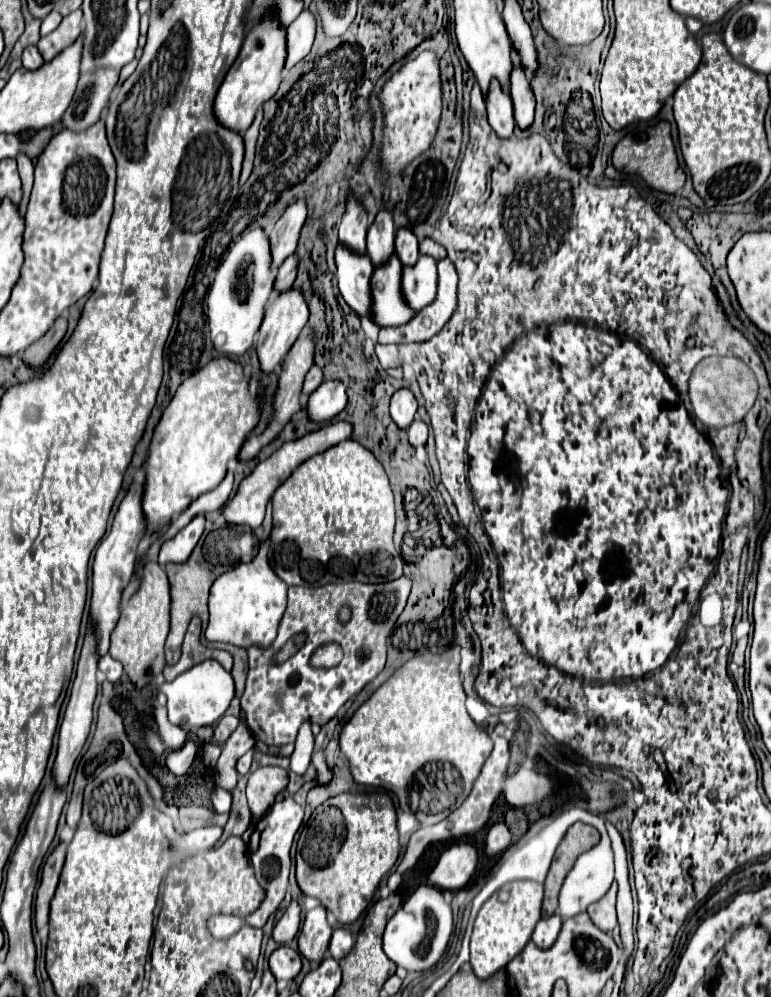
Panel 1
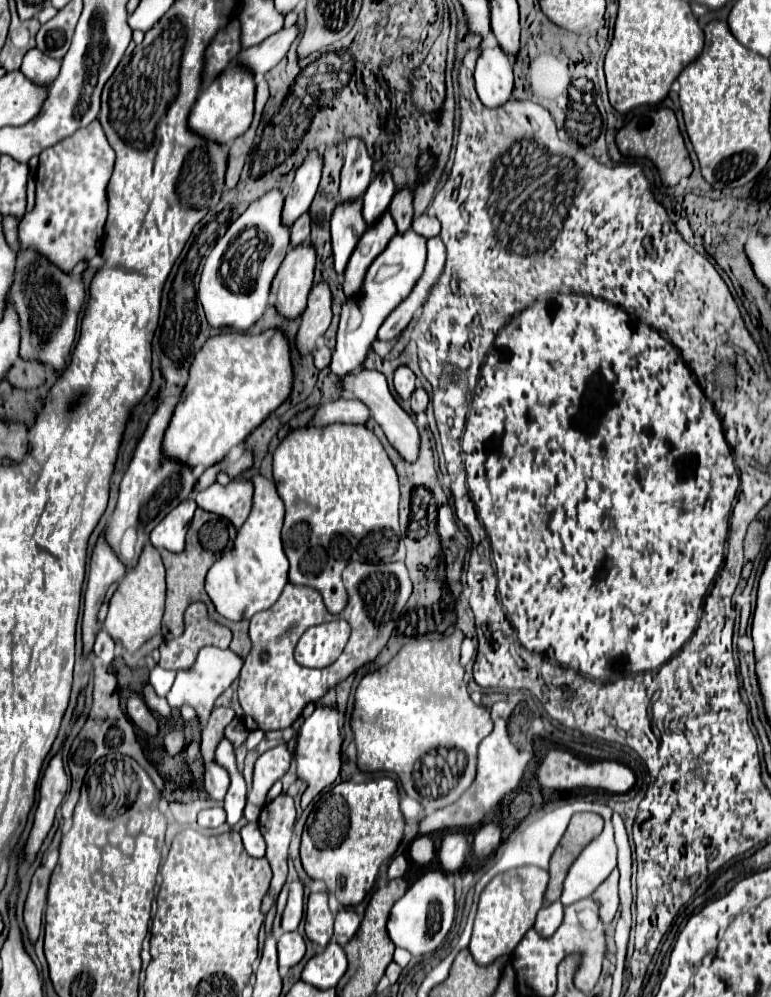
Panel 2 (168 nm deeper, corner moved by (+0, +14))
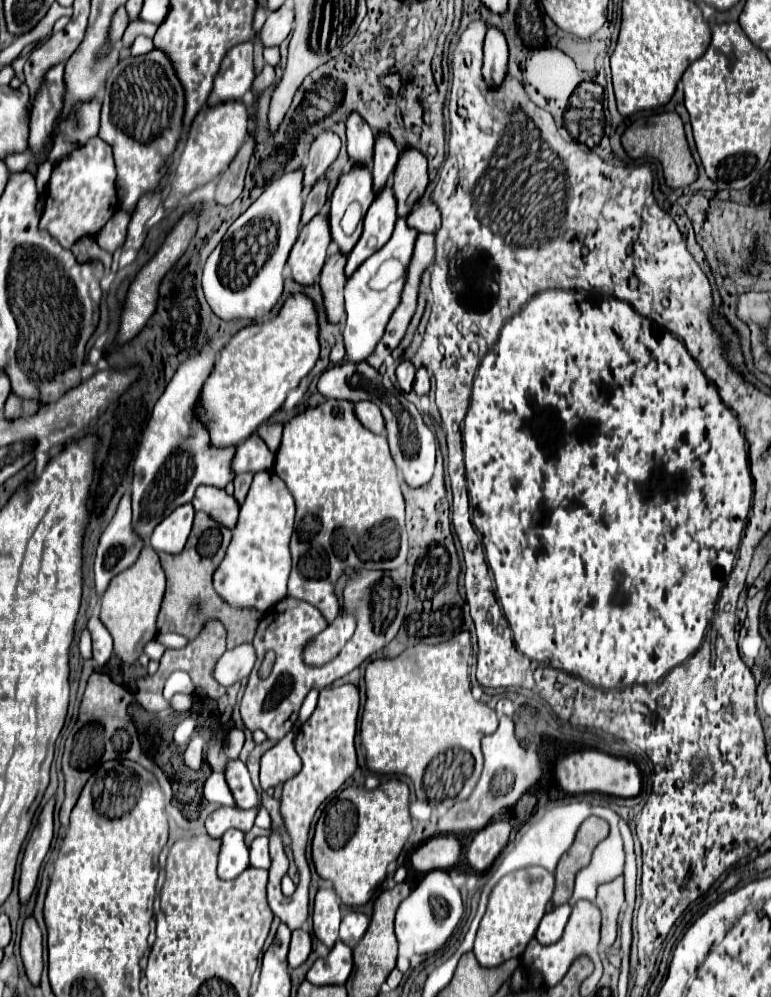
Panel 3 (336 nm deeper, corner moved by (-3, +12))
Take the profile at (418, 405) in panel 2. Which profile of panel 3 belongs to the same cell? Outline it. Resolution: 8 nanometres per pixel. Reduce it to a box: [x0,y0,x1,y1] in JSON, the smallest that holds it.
[414,366,430,394]

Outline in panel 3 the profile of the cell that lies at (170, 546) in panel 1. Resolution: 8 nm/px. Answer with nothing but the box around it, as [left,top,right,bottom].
[150,504,194,554]

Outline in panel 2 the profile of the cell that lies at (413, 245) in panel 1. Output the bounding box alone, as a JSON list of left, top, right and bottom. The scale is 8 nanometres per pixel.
[389,190,413,232]

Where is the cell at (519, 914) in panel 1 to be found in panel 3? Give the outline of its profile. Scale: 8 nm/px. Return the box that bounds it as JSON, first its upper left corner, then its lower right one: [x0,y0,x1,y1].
[474,866,554,968]

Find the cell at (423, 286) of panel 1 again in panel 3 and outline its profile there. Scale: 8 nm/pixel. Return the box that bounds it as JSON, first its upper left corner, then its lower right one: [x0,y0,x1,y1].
[344,218,418,362]

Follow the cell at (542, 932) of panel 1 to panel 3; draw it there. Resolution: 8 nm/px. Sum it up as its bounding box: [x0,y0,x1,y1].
[536,904,572,946]

